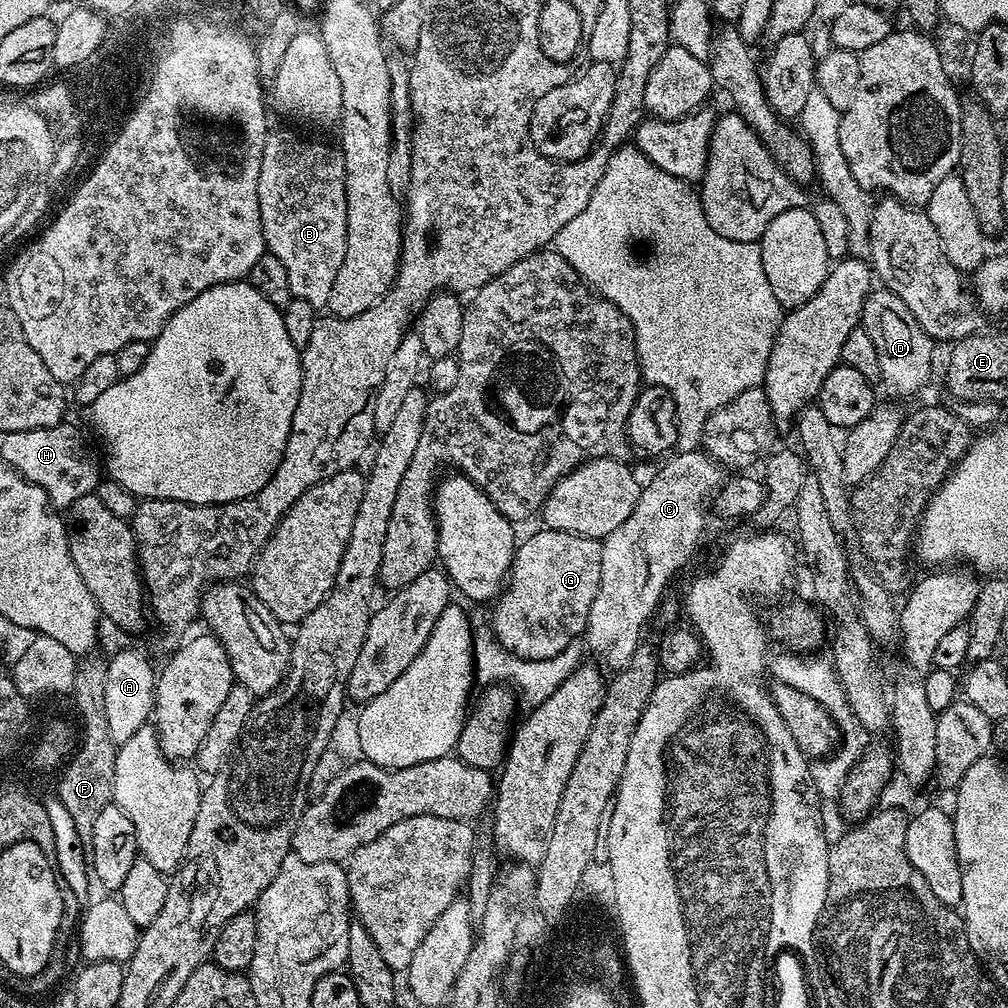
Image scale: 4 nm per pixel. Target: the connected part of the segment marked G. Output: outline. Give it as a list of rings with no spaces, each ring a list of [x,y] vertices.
[[[545,527],[529,540],[521,539],[512,559],[506,587],[494,601],[491,631],[505,651],[520,660],[554,658],[570,646],[570,642],[581,639],[588,626],[590,606],[594,606],[594,594],[598,594],[598,582],[602,578],[602,546],[594,538],[586,538],[569,532],[559,532]]]

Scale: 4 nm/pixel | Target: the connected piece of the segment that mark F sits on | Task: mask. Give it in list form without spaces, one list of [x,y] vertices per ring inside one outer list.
[[[98,652],[81,656],[76,661],[74,670],[74,686],[71,699],[76,699],[76,712],[80,715],[80,724],[84,727],[84,738],[79,741],[74,755],[59,773],[60,785],[54,790],[62,805],[66,806],[74,818],[75,829],[81,834],[91,833],[94,818],[102,814],[102,810],[113,803],[112,783],[114,782],[114,762],[118,745],[111,740],[107,725],[105,685],[108,660]]]

